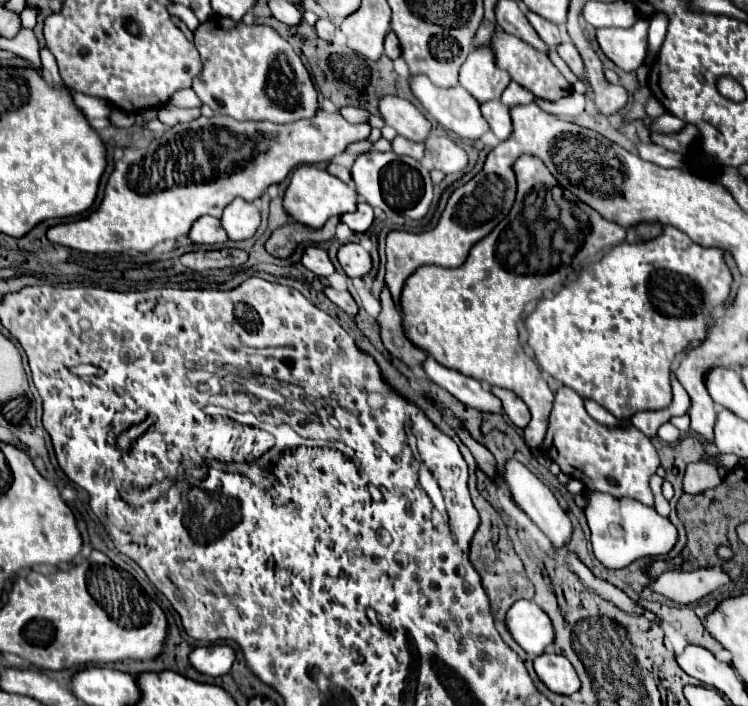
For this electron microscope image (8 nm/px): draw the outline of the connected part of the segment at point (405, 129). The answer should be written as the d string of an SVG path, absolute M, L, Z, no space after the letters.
M384 95L378 103L380 115L386 125L394 127L398 135L404 135L412 141L424 141L430 131L430 121L408 101L396 95Z

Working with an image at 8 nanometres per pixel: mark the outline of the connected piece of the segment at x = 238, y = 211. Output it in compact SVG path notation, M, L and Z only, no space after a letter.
M242 197L234 199L224 209L224 215L222 215L222 225L228 237L234 241L250 239L260 227L260 221L262 221L260 205L256 201L246 201Z

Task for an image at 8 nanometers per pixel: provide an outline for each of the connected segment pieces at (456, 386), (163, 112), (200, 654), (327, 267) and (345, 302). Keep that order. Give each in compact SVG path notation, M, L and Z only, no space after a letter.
M432 357L424 361L424 371L434 383L450 391L464 405L484 413L502 413L502 401L490 391L490 387L482 385L480 381L466 377L454 369L446 369L440 363L436 363Z
M162 105L158 109L158 119L162 123L166 123L168 127L178 125L178 123L188 123L188 121L198 119L198 117L200 117L200 109L178 109L172 105Z
M214 645L214 647L198 647L190 653L190 663L196 671L210 675L210 677L222 677L230 673L230 667L234 663L234 651L226 645Z
M310 245L310 247L304 249L304 253L302 253L302 265L306 269L310 269L312 273L320 275L320 277L328 277L328 275L334 273L334 265L328 259L326 251L320 249L320 247L316 247L316 245Z
M324 287L324 295L326 297L330 297L340 309L344 309L348 315L356 315L358 313L358 305L356 305L356 301L352 299L352 295L348 293L348 291L336 291L336 289L332 289L332 287Z

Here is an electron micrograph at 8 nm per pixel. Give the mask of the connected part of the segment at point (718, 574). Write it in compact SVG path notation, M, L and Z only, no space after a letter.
M720 567L698 569L698 571L666 571L654 583L652 589L670 597L676 603L688 605L696 603L702 597L714 593L730 581L728 573Z

